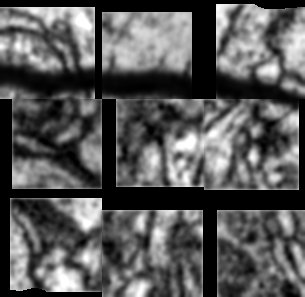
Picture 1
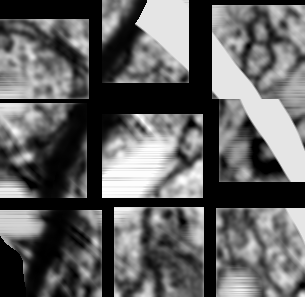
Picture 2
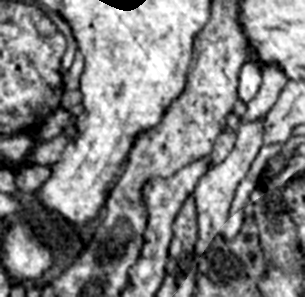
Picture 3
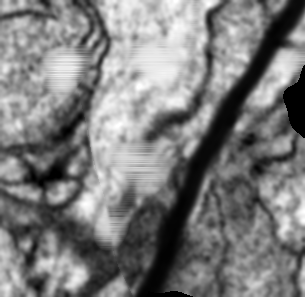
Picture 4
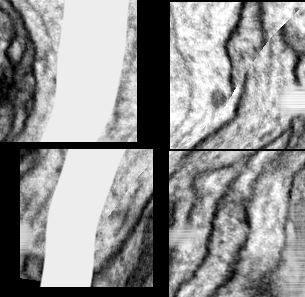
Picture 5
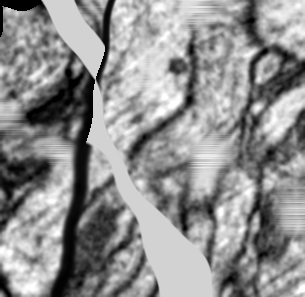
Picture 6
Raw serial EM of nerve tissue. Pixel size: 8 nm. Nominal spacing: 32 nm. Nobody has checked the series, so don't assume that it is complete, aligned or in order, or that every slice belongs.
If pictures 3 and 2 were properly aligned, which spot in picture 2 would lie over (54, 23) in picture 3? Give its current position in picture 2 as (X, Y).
(57, 52)

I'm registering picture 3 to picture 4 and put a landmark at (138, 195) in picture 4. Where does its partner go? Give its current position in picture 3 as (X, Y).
(110, 213)

